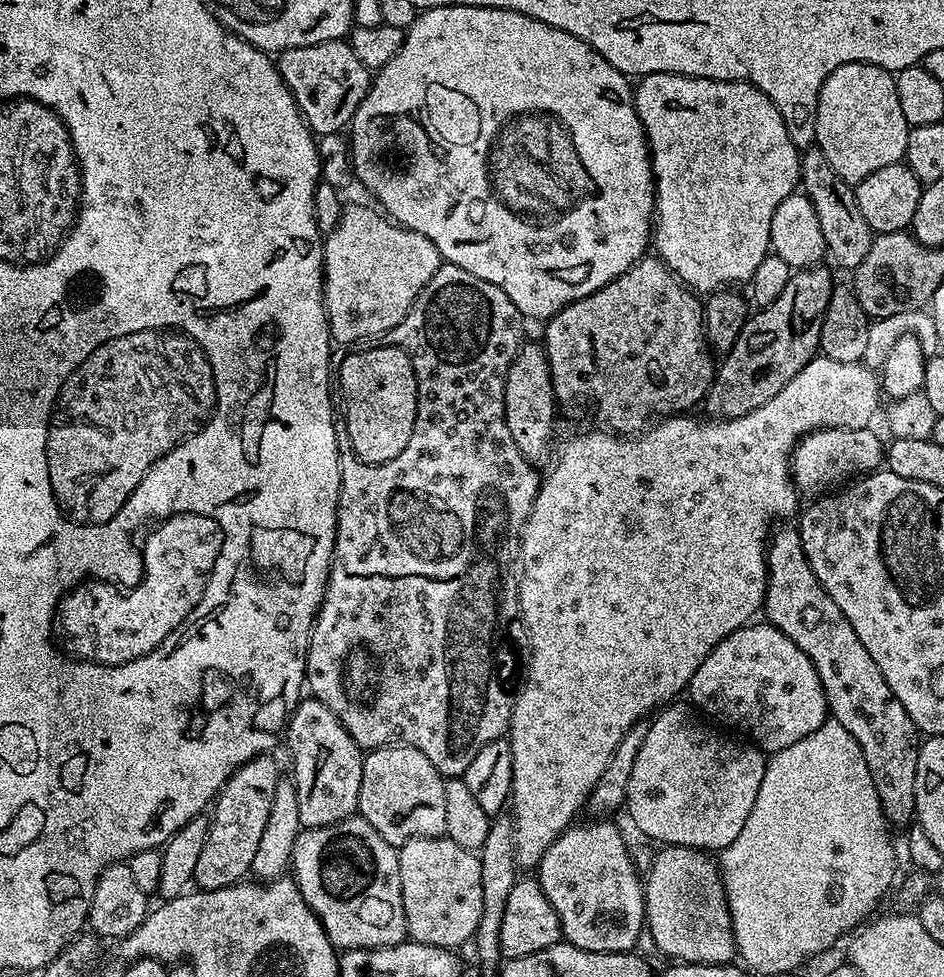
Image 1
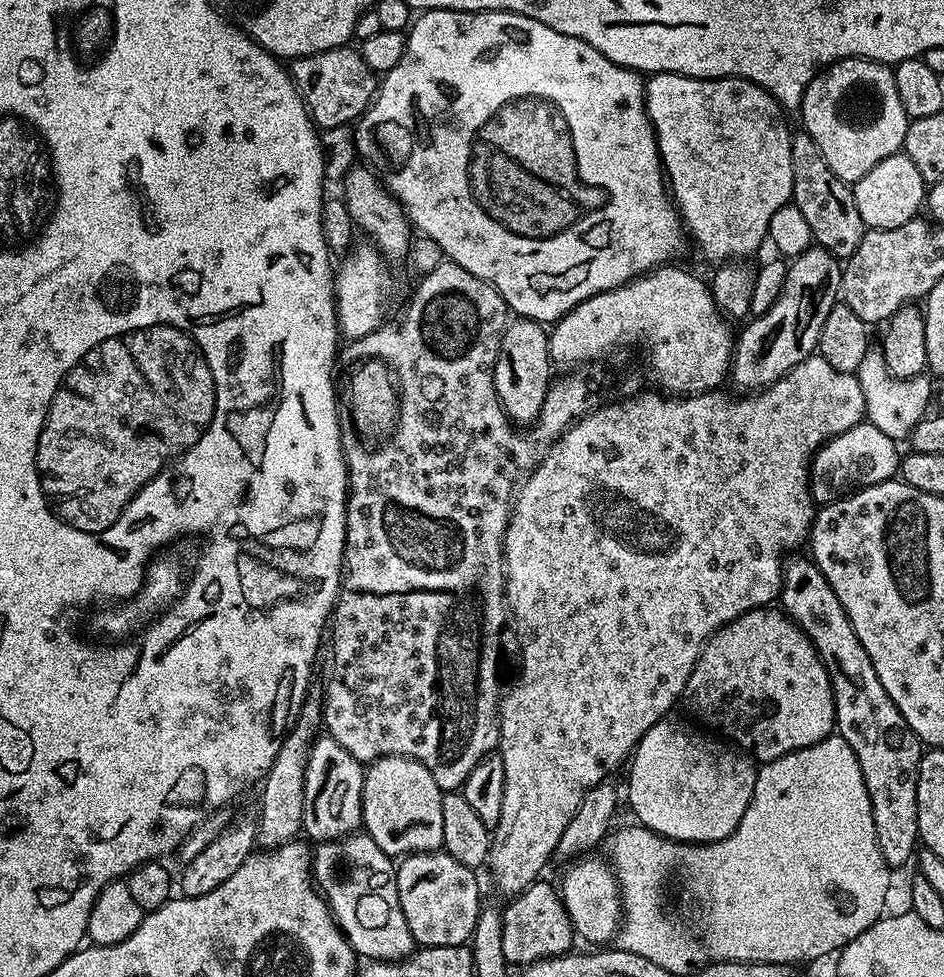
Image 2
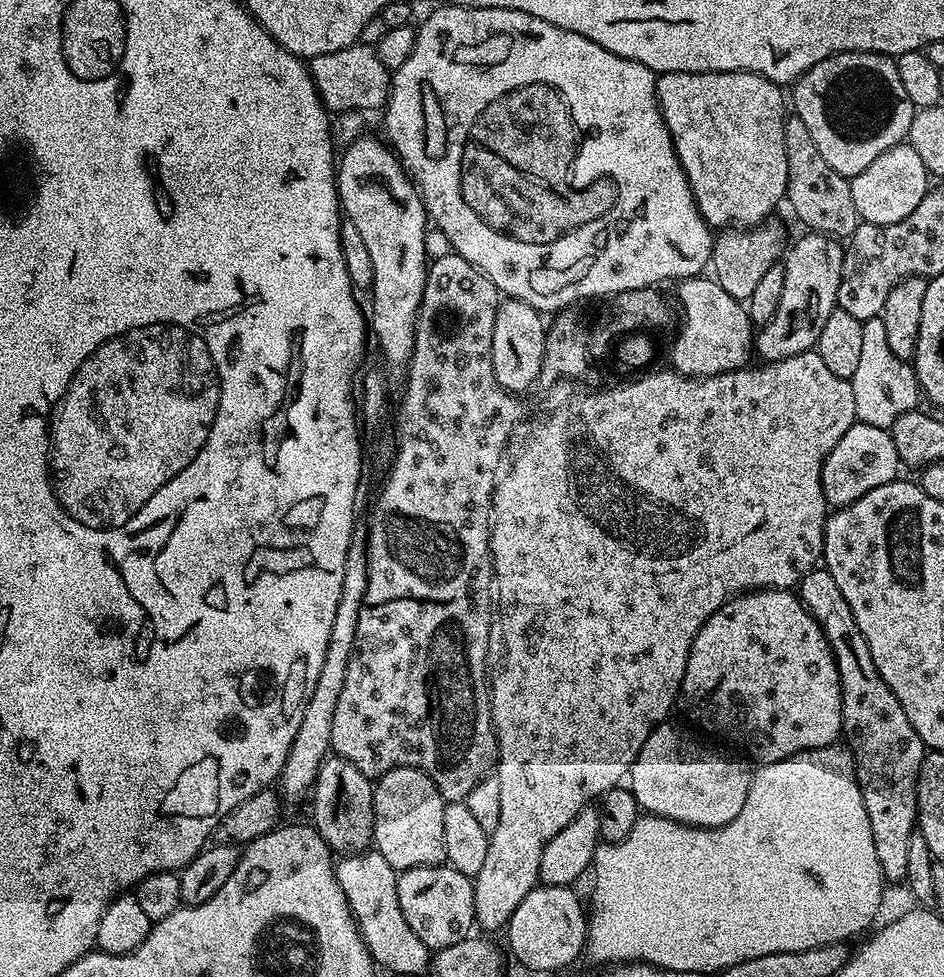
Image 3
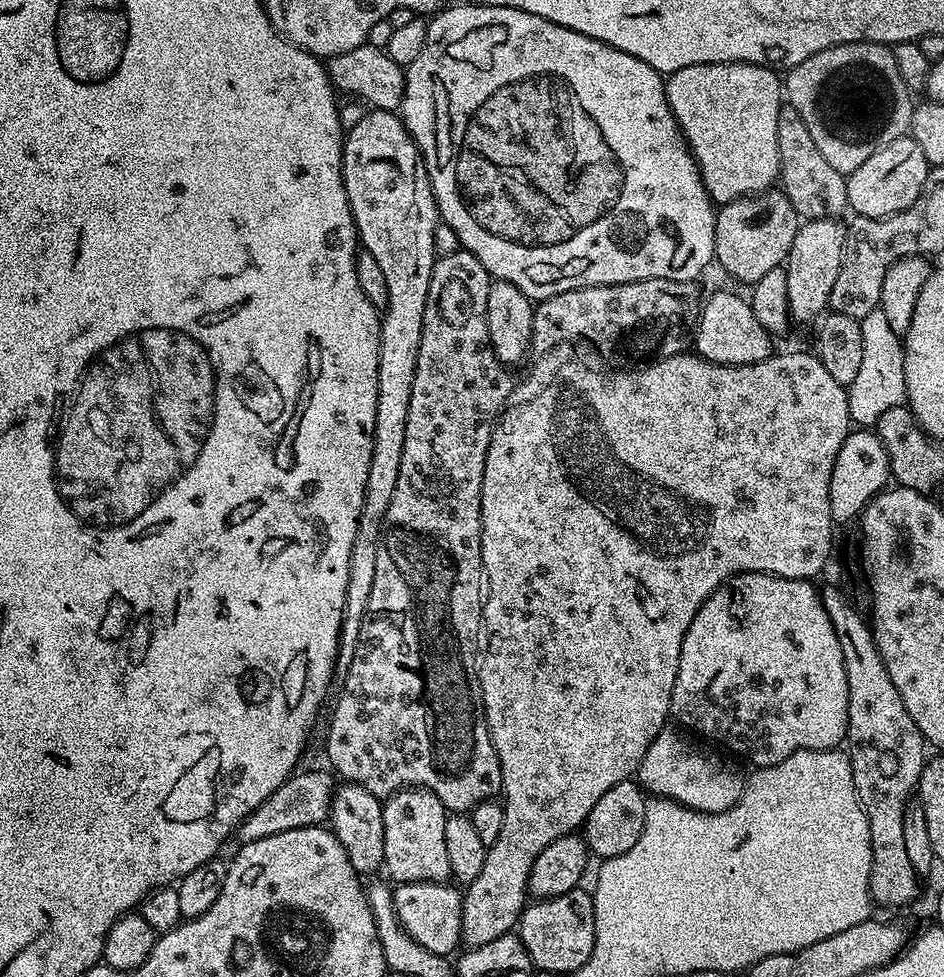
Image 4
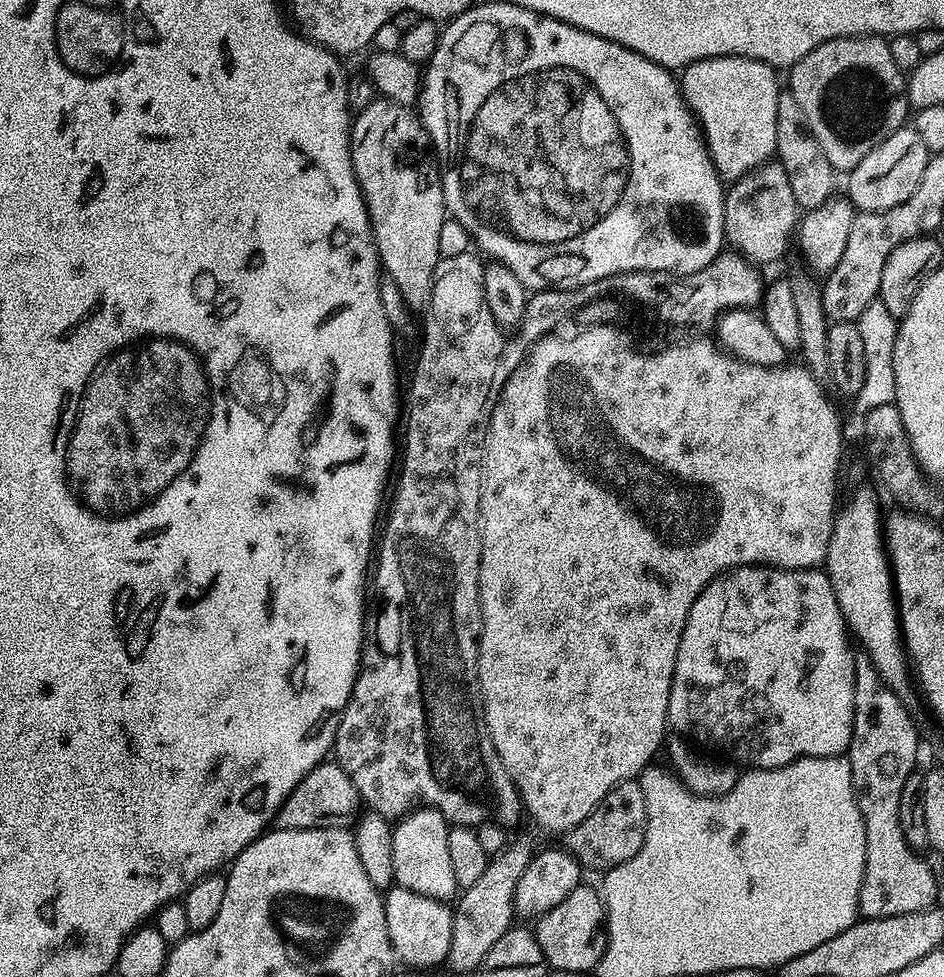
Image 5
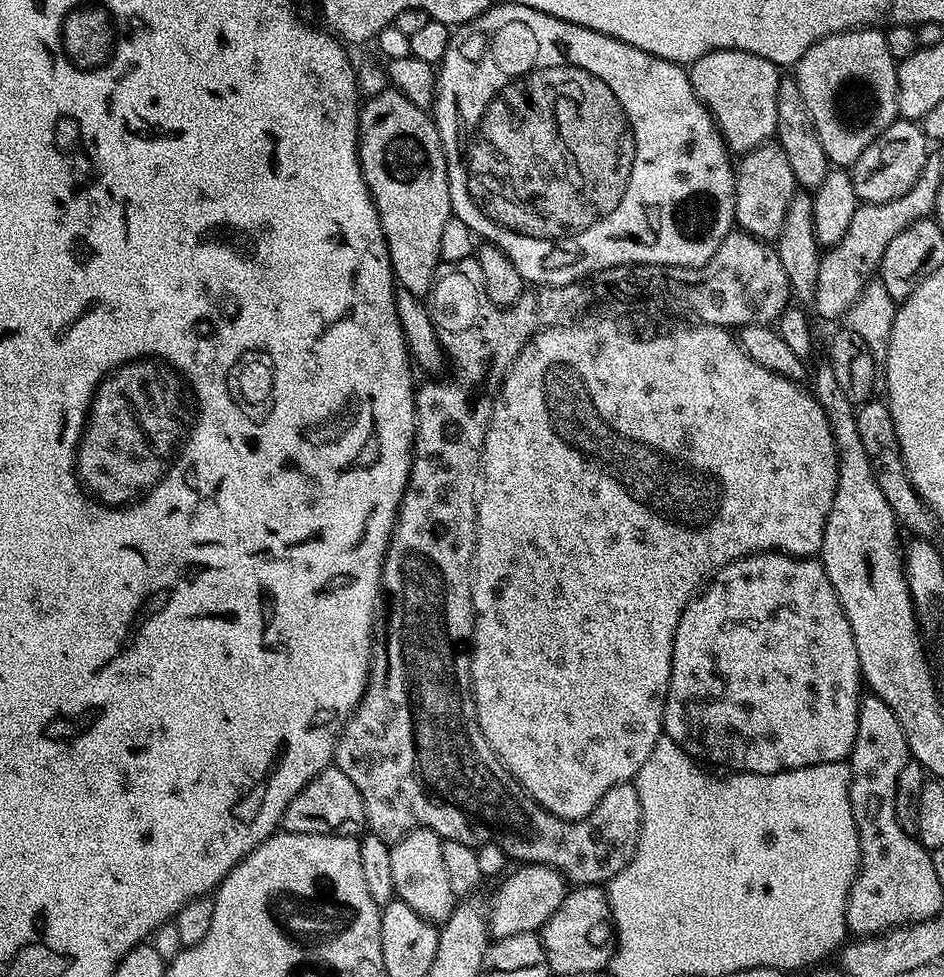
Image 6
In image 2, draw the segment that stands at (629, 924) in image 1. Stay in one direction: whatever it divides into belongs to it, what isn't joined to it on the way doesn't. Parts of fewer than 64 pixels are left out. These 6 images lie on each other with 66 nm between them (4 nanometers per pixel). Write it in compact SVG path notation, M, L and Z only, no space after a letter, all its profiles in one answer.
M588 854L577 859L564 872L564 877L558 883L560 900L566 906L566 912L572 923L573 933L584 940L589 940L589 945L604 946L608 939L619 933L624 905L620 899L620 884L607 859L599 858L596 854Z

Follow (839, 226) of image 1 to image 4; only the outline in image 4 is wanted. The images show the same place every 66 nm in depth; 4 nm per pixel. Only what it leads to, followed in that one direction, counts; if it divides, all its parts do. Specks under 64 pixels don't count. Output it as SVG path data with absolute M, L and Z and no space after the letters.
M785 103L778 114L778 158L779 187L786 194L786 198L790 198L790 206L794 206L794 210L801 218L831 220L843 217L843 212L849 211L846 198L848 182L845 173L834 170L834 166L826 162L806 122L802 122L802 114L798 114L798 110L794 110L794 106L789 103Z

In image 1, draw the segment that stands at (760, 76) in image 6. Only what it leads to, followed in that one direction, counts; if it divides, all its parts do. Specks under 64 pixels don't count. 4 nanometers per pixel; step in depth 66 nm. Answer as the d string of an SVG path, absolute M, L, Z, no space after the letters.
M655 72L643 77L635 85L634 95L638 118L648 136L648 150L652 158L652 174L656 186L655 255L667 264L668 269L681 284L697 294L711 294L725 286L735 285L732 284L735 280L751 281L754 270L758 270L758 262L762 262L762 258L770 252L770 222L774 218L774 210L778 210L781 202L793 195L800 184L802 156L794 142L790 142L790 134L786 134L786 122L782 122L778 106L774 106L774 102L770 102L770 98L762 94L762 90L747 84L745 80L707 80L697 76L677 76L674 72Z

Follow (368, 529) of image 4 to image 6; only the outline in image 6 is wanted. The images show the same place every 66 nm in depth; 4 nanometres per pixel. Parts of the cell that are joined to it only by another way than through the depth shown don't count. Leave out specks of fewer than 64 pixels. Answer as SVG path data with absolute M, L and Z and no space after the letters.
M389 86L386 91L377 96L369 96L363 101L360 110L360 138L358 141L360 149L360 169L364 175L364 181L368 187L369 194L376 204L376 213L380 219L380 225L384 231L386 238L386 246L390 254L390 262L392 263L392 275L395 283L410 290L411 294L418 297L427 297L432 282L436 278L436 269L440 267L442 261L440 258L440 247L438 241L442 239L442 230L446 226L446 222L452 217L452 203L450 202L450 186L448 185L448 167L446 166L446 158L444 157L444 147L440 141L440 135L436 129L436 121L425 109L414 106L414 102L410 102L410 98L406 98L406 94L397 92L395 88Z

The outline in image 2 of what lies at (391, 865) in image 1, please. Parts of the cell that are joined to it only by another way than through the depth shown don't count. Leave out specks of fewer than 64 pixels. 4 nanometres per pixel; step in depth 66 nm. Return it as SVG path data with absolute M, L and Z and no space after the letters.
M355 832L340 840L319 843L313 853L313 879L328 901L336 923L344 932L357 955L369 961L398 961L411 955L416 948L413 935L398 901L396 867L393 857L388 856L373 838L364 832Z

